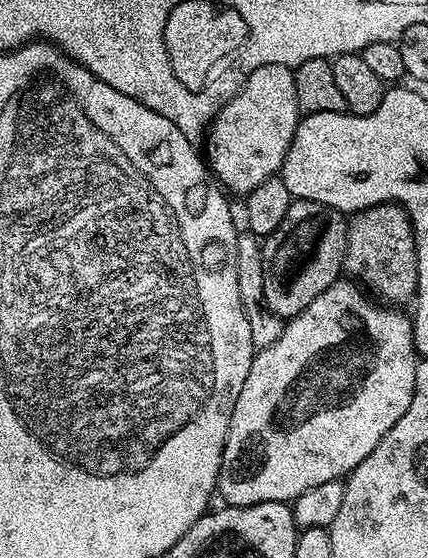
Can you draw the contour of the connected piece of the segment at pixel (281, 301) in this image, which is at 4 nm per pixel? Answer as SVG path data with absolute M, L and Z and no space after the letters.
M292 201L289 212L285 212L285 220L277 224L272 234L266 235L263 247L263 267L265 268L265 304L278 318L296 318L325 288L340 281L344 273L343 257L347 251L347 224L348 219L340 210L329 208L325 204L316 202Z

